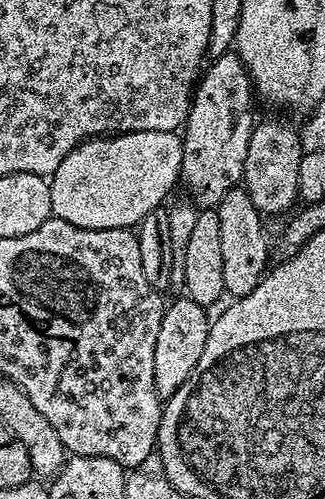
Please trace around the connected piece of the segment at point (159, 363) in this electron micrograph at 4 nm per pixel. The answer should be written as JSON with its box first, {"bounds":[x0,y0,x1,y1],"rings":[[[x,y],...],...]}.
{"bounds":[154,296,212,400],"rings":[[[178,296],[174,303],[167,305],[160,320],[160,333],[156,336],[156,360],[154,361],[154,379],[158,397],[165,400],[172,397],[192,376],[197,368],[204,344],[208,344],[210,324],[212,321],[207,307],[196,304],[190,298]]]}

